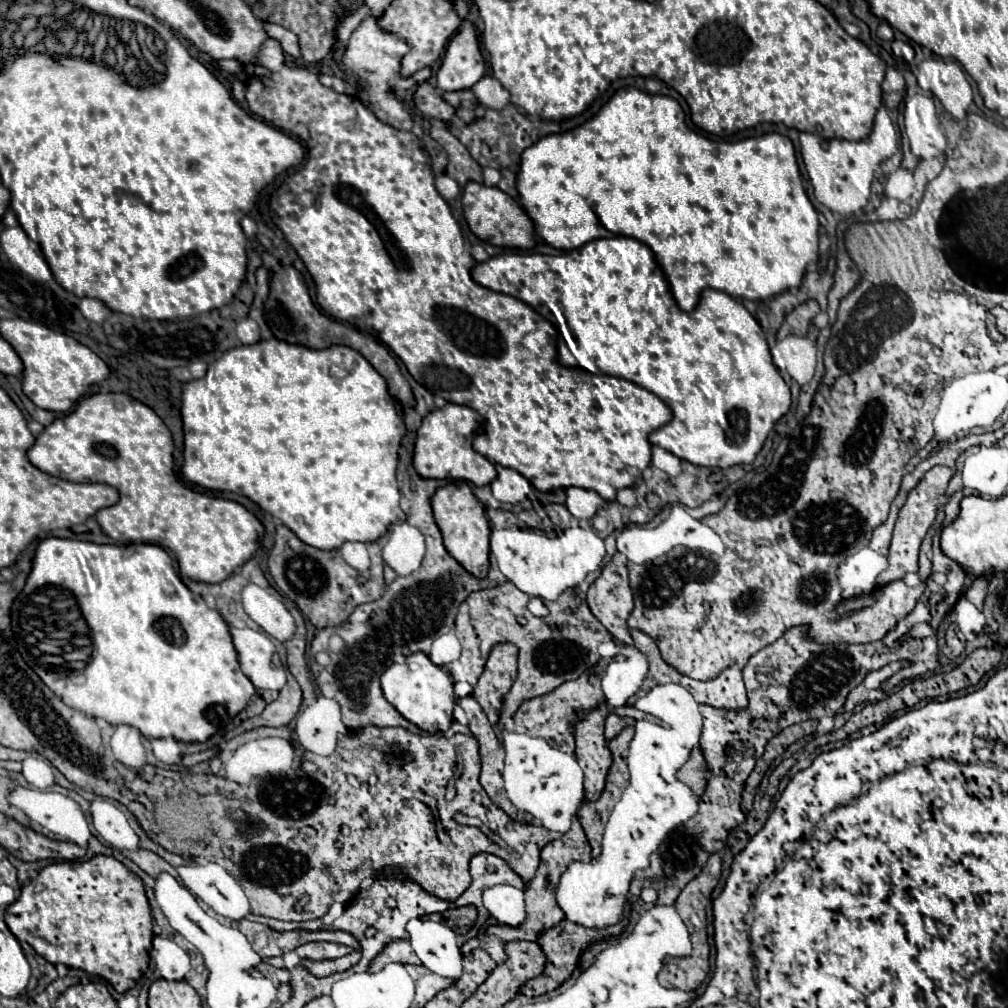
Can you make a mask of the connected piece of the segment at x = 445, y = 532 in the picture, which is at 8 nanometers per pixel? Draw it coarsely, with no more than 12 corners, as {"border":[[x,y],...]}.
{"border":[[448,482],[432,510],[450,556],[488,574],[490,524],[466,482]]}

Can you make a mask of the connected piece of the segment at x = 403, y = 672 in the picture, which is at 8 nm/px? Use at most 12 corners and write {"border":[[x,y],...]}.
{"border":[[424,652],[382,674],[386,700],[420,730],[452,724],[452,676]]}

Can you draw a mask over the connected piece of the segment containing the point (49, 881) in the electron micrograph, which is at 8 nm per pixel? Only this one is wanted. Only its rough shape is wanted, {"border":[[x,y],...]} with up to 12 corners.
{"border":[[96,854],[52,862],[6,924],[116,992],[148,968],[144,882]]}

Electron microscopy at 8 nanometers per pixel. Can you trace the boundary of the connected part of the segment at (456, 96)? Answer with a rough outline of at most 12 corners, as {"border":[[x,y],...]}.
{"border":[[472,90],[444,92],[462,122],[474,120],[476,96]]}

